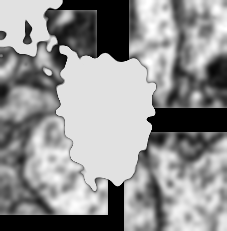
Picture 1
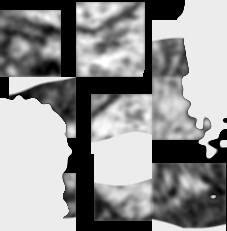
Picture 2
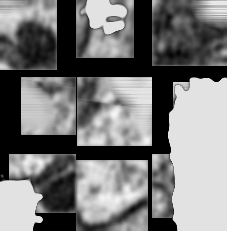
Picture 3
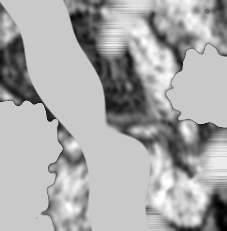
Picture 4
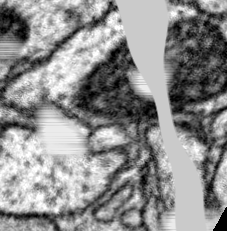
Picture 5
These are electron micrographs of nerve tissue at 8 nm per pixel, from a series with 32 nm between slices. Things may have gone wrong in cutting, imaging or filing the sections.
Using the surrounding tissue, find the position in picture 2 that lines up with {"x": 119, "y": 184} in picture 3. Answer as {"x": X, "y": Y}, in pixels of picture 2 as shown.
{"x": 120, "y": 120}

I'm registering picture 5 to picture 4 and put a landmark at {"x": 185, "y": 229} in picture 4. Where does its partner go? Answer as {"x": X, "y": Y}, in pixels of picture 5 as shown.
{"x": 0, "y": 211}

